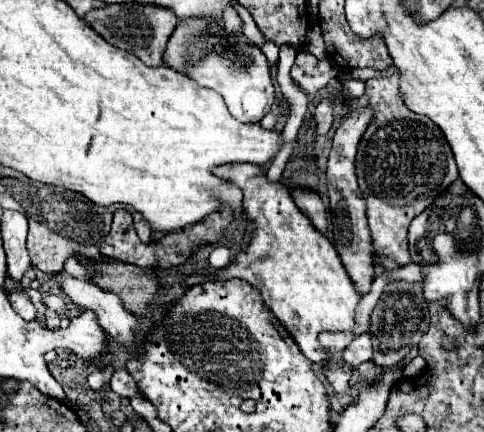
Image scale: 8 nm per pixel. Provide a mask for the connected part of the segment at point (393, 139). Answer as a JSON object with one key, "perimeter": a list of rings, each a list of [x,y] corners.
{"perimeter":[[[400,75],[392,77],[382,77],[382,79],[368,79],[366,83],[366,93],[360,99],[348,101],[350,107],[356,105],[370,105],[376,109],[374,121],[366,129],[360,145],[358,145],[358,155],[356,155],[356,175],[360,189],[366,199],[366,213],[368,213],[368,223],[370,223],[370,235],[372,235],[372,247],[376,257],[388,257],[396,261],[398,265],[410,263],[410,253],[408,253],[408,225],[410,221],[420,215],[448,185],[452,185],[454,179],[458,179],[458,169],[454,155],[438,129],[436,123],[432,123],[428,117],[418,115],[410,111],[400,95]]]}

